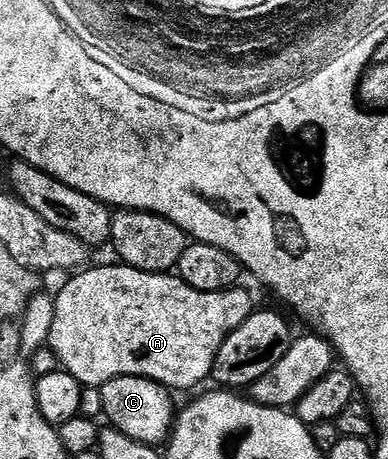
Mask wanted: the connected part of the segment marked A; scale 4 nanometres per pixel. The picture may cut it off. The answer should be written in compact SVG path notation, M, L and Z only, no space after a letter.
M123 264L115 265L96 266L93 270L88 270L89 268L81 269L61 288L60 295L58 293L55 295L56 311L54 312L54 322L48 329L47 345L57 354L59 365L74 375L84 388L90 388L90 386L99 388L105 382L118 377L119 374L134 374L139 378L149 378L162 386L168 387L169 391L172 392L188 390L191 386L198 385L204 377L207 379L212 373L212 365L218 356L218 348L222 346L228 333L234 328L238 328L238 324L242 324L248 319L249 314L253 313L254 305L252 306L251 296L246 291L240 290L241 288L206 292L205 290L192 288L190 284L186 284L180 277L173 276L168 272L139 270L133 266Z

